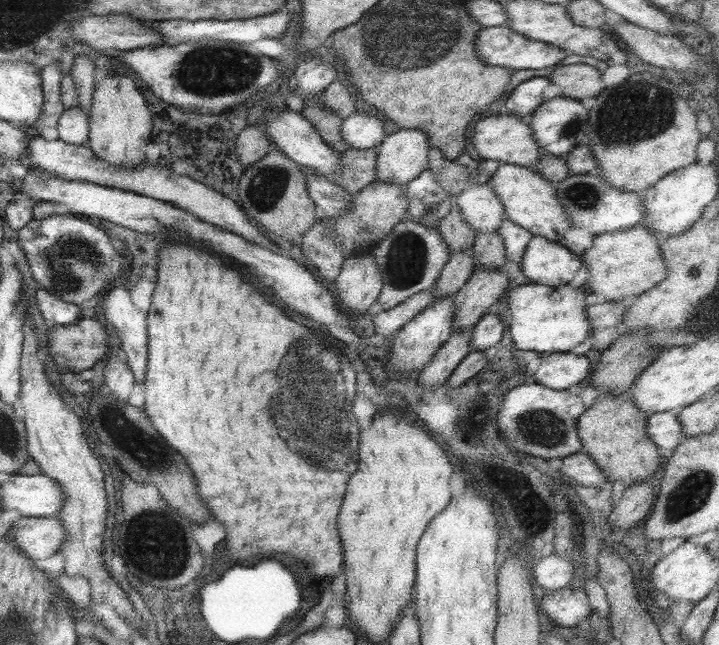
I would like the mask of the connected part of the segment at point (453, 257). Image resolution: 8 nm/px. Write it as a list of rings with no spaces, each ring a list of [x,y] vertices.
[[[450,197],[449,213],[439,219],[437,233],[443,237],[449,258],[439,272],[439,276],[433,282],[433,296],[429,304],[441,299],[441,297],[452,296],[456,293],[474,271],[473,253],[471,246],[475,238],[475,231],[465,225],[463,217],[459,217],[459,209],[454,197]]]

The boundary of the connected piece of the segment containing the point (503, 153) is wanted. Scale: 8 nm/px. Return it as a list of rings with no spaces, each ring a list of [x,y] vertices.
[[[506,113],[483,117],[475,122],[474,128],[467,134],[471,139],[471,144],[478,156],[485,160],[497,160],[499,164],[512,164],[529,167],[532,171],[537,168],[539,162],[539,145],[535,141],[533,131],[529,127],[527,119],[509,115]]]

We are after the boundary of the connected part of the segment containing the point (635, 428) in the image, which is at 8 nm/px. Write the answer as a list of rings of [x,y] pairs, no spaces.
[[[597,393],[589,408],[575,422],[575,431],[581,441],[581,450],[607,475],[612,484],[622,482],[624,488],[635,482],[650,479],[659,466],[659,455],[655,443],[645,433],[645,413],[639,411],[629,393]]]

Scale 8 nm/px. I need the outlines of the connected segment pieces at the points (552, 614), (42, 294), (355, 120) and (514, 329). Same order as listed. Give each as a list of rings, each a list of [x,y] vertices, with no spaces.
[[[568,587],[545,592],[540,605],[547,619],[551,620],[551,624],[565,628],[584,624],[592,610],[583,589]]]
[[[49,215],[41,220],[31,219],[17,231],[17,244],[28,262],[28,270],[39,288],[35,292],[37,308],[41,312],[45,325],[49,328],[56,325],[73,324],[79,318],[81,302],[103,294],[109,286],[120,283],[123,254],[115,250],[103,228],[94,226],[78,216]]]
[[[351,114],[341,120],[339,135],[351,149],[365,150],[379,146],[386,135],[383,131],[383,118],[377,114]]]
[[[526,283],[514,286],[507,297],[506,315],[509,317],[509,338],[517,350],[533,350],[537,353],[564,353],[577,344],[581,344],[591,333],[590,323],[587,321],[583,299],[589,294],[585,286],[571,288],[569,283],[563,286],[543,286],[537,283]]]

